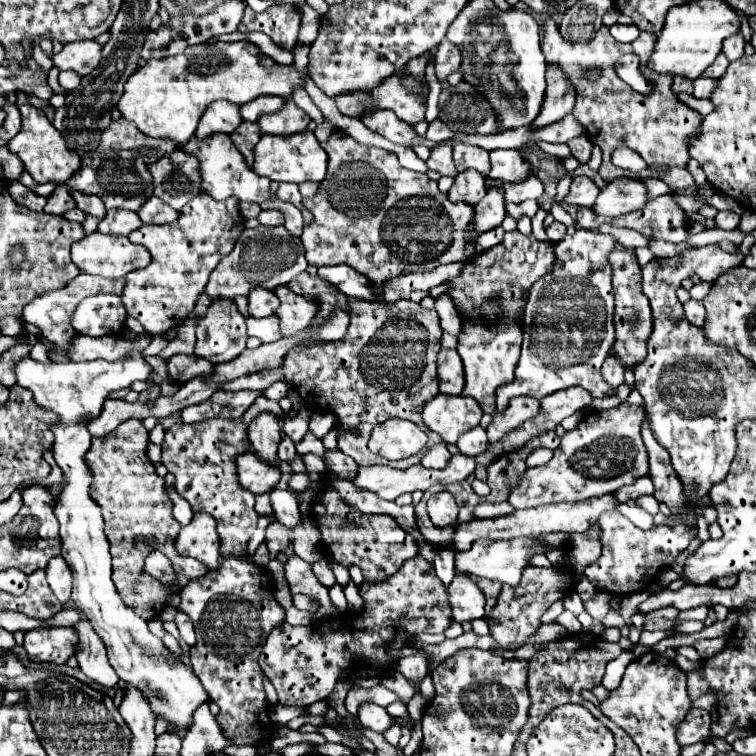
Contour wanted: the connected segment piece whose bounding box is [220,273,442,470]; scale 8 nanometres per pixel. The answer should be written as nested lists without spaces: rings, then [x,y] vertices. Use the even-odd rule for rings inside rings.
[[[300,273],[292,283],[290,289],[296,293],[302,293],[306,297],[322,297],[322,313],[318,313],[318,317],[312,321],[312,325],[318,325],[318,321],[326,321],[326,313],[330,311],[330,305],[338,305],[338,303],[346,303],[350,305],[350,327],[348,333],[342,341],[334,341],[334,345],[312,345],[310,349],[294,349],[294,353],[290,353],[290,357],[286,357],[284,365],[278,369],[270,369],[270,371],[256,371],[250,373],[246,377],[238,377],[234,381],[224,383],[220,389],[224,391],[238,391],[238,389],[258,389],[264,391],[270,387],[270,383],[276,383],[280,379],[288,381],[290,385],[294,385],[298,389],[298,393],[314,407],[318,409],[328,409],[338,417],[338,423],[342,423],[344,427],[358,427],[360,429],[360,437],[354,437],[350,433],[344,433],[338,441],[338,449],[346,455],[350,455],[358,466],[387,465],[396,469],[407,469],[420,462],[413,461],[413,456],[398,461],[390,461],[375,455],[368,448],[370,434],[374,427],[386,419],[390,419],[390,415],[396,415],[400,419],[407,419],[424,428],[422,423],[422,411],[424,403],[428,403],[430,399],[434,399],[434,395],[438,395],[438,379],[436,379],[436,355],[440,351],[440,337],[442,337],[442,327],[440,327],[440,319],[438,313],[434,309],[424,309],[420,307],[420,303],[414,301],[394,301],[394,303],[370,303],[370,301],[350,301],[350,297],[342,297],[342,293],[334,293],[334,289],[330,289],[330,285],[326,285],[326,281],[322,281],[318,275],[308,275],[308,273]],[[374,337],[418,337],[418,341],[406,341],[406,343],[392,343],[392,345],[384,345],[382,341],[376,341]]]

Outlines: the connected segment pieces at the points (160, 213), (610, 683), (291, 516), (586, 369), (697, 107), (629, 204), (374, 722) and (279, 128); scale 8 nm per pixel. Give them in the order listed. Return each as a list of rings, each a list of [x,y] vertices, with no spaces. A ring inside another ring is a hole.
[[[150,197],[138,211],[138,217],[142,217],[142,221],[150,225],[170,225],[180,217],[180,213],[164,201],[160,201],[158,197]]]
[[[632,651],[622,652],[616,659],[606,665],[601,685],[608,691],[616,689],[621,682],[626,667],[635,659]]]
[[[284,489],[272,491],[270,493],[270,505],[276,513],[278,523],[282,523],[284,527],[292,529],[298,523],[302,523],[302,517],[300,517],[300,511],[298,511],[298,501],[296,501],[294,493],[284,491]]]
[[[578,229],[574,235],[566,235],[564,241],[560,241],[554,247],[554,269],[552,273],[540,277],[532,289],[530,297],[524,309],[524,341],[522,341],[522,357],[516,365],[516,379],[508,385],[502,385],[496,391],[498,397],[498,411],[502,411],[512,397],[530,395],[534,399],[542,399],[554,391],[568,389],[572,385],[578,385],[586,389],[592,397],[604,399],[612,395],[612,389],[604,383],[600,375],[600,367],[604,363],[604,357],[608,357],[612,345],[614,345],[614,295],[612,295],[612,269],[608,263],[608,253],[616,247],[614,239],[610,235],[602,235],[596,231]]]
[[[678,93],[678,99],[686,105],[690,105],[694,111],[698,111],[702,117],[706,117],[714,111],[714,103],[710,99],[698,99],[698,97],[692,97],[690,93]]]
[[[620,177],[610,181],[594,203],[594,213],[606,217],[620,217],[624,213],[642,209],[646,205],[646,187],[638,179]]]
[[[366,701],[358,707],[358,719],[360,723],[372,731],[383,734],[391,727],[391,716],[387,713],[384,707]]]
[[[286,99],[286,103],[276,113],[268,113],[266,117],[258,119],[262,133],[278,133],[278,135],[300,133],[308,127],[308,123],[310,117],[292,99]]]

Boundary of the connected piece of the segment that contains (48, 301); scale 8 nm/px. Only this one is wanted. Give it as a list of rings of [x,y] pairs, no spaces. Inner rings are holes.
[[[80,273],[70,285],[66,285],[66,287],[62,287],[62,289],[58,289],[58,291],[44,293],[44,295],[36,297],[34,301],[30,301],[30,305],[26,305],[26,309],[24,309],[24,313],[22,313],[22,319],[24,319],[26,323],[32,323],[34,327],[38,327],[40,333],[42,333],[42,337],[48,339],[48,341],[54,345],[54,351],[52,351],[52,355],[50,355],[52,361],[68,361],[66,349],[68,349],[68,345],[70,345],[70,339],[76,335],[74,329],[72,329],[72,325],[70,325],[70,317],[72,317],[76,305],[78,305],[82,299],[86,299],[86,297],[90,297],[90,295],[96,295],[96,293],[102,293],[102,291],[120,295],[122,289],[124,289],[124,277],[118,279],[118,281],[112,281],[112,279],[90,277],[90,275],[86,275],[86,273]]]

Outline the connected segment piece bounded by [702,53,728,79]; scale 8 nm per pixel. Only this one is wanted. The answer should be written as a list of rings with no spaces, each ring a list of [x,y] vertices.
[[[720,53],[720,55],[716,57],[716,61],[714,61],[714,63],[710,65],[710,67],[706,67],[706,69],[704,69],[702,77],[712,77],[712,79],[720,79],[720,77],[724,75],[726,67],[728,67],[728,59],[726,59],[726,55],[724,55],[724,53]]]

